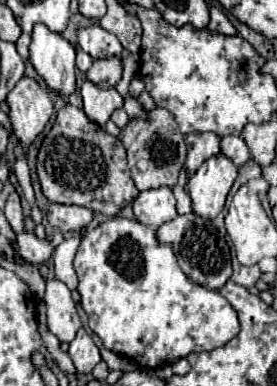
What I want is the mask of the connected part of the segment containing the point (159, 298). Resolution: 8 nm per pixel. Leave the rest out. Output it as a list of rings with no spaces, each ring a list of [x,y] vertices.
[[[114,217],[88,231],[76,251],[74,269],[82,295],[80,303],[90,319],[90,329],[102,339],[106,349],[136,359],[140,367],[156,369],[164,363],[188,357],[190,353],[216,349],[238,335],[240,325],[232,305],[218,291],[192,283],[180,269],[172,245],[162,245],[156,231],[136,219]]]

